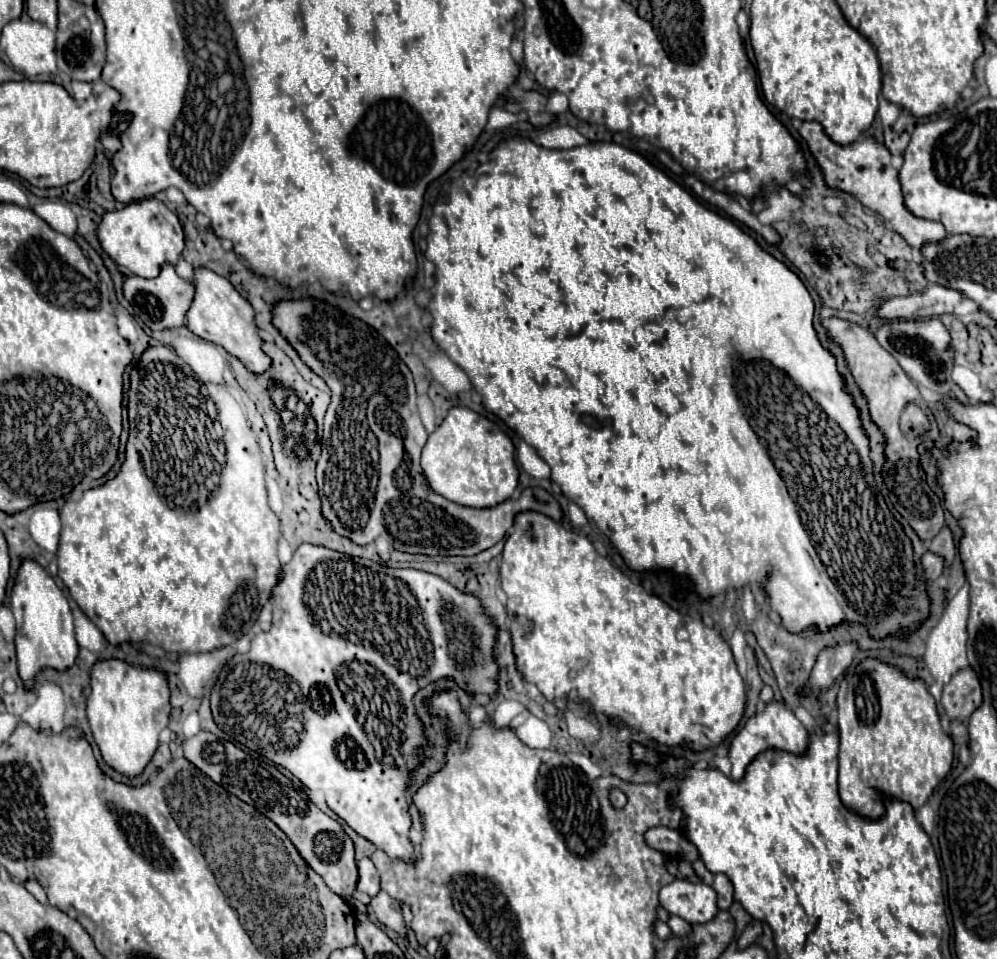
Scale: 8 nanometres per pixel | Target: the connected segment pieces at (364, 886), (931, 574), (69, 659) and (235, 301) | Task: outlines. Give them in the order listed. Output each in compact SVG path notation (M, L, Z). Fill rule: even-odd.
M361 858L357 862L359 866L359 884L357 884L357 890L369 894L369 896L375 896L381 888L379 888L379 872L377 868L373 866L371 858Z
M925 552L921 556L921 566L923 566L923 578L925 580L935 580L945 570L945 564L941 562L941 558L937 558L935 554L929 554L929 552Z
M31 558L21 560L17 570L17 580L11 590L11 610L15 614L17 632L15 632L15 646L17 646L17 664L19 674L25 680L25 686L33 686L35 674L43 666L51 666L57 670L65 670L73 666L77 658L77 640L73 630L73 614L63 590L57 586L55 578Z
M209 268L193 270L193 286L195 286L195 294L187 310L187 328L199 338L219 344L229 354L241 358L249 366L249 370L253 370L255 374L267 370L269 356L263 354L261 350L261 338L257 334L251 304L233 288L233 284L227 278L215 274Z

